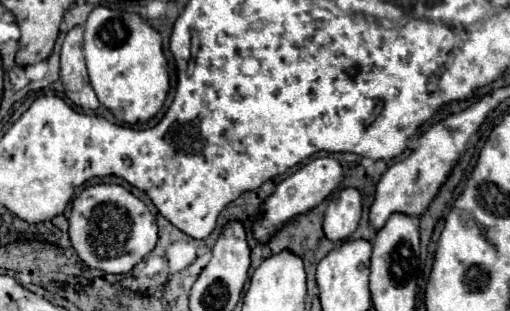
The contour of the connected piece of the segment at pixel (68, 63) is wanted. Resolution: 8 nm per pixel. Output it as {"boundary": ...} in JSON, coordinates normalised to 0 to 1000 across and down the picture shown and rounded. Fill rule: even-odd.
{"boundary":[[[149,84],[129,109],[122,167],[118,167],[118,257],[129,309],[149,341],[157,341],[165,360],[184,360],[196,328],[173,257],[161,122],[165,122],[161,84]]]}

